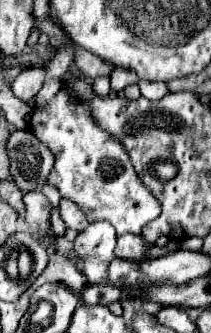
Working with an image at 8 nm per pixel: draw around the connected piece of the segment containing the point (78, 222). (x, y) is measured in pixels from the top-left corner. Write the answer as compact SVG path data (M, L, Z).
M63 198L61 204L59 204L59 210L61 210L61 218L67 224L67 228L73 228L73 230L81 232L89 226L89 220L83 214L83 210L79 210L79 206L75 206L71 200Z

